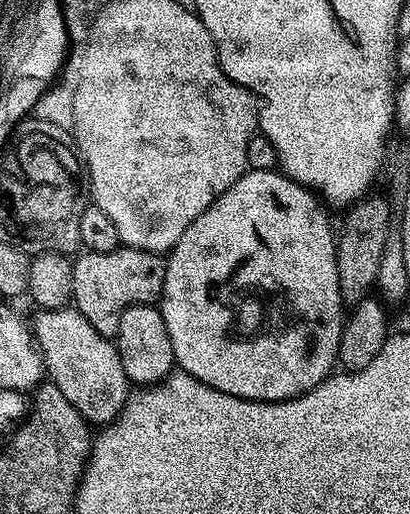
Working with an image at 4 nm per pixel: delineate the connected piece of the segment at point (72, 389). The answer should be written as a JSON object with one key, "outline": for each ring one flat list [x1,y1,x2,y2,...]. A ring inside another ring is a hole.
{"outline":[[73,306,51,308,37,314,39,316,32,320,32,331,42,353,45,375,91,425,105,426,113,422,132,392,117,343,109,336,101,336]]}

